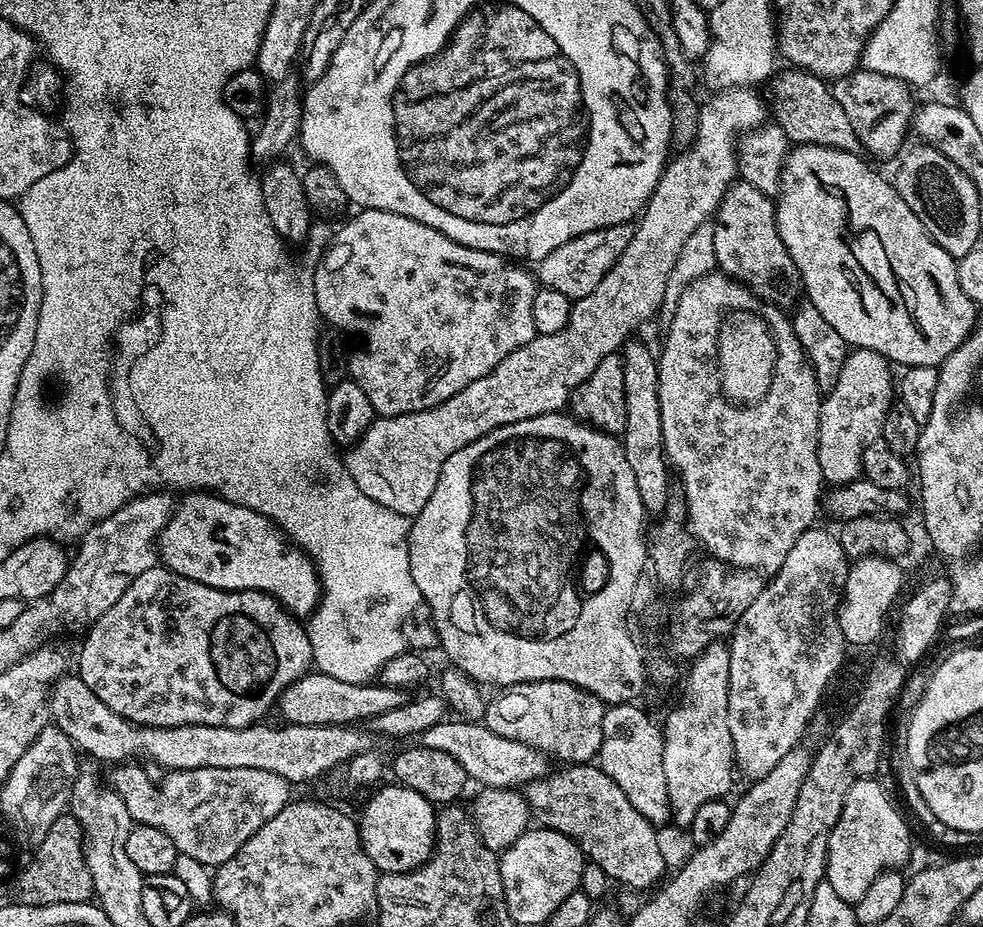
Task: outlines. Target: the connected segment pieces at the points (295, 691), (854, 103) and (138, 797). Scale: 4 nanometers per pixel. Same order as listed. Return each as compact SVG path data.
M315 670L300 676L281 694L278 701L281 721L298 726L318 726L319 724L348 724L366 722L378 714L386 714L386 710L394 710L410 699L403 688L391 688L383 682L351 684L338 682L338 678L330 678Z
M860 68L850 75L841 76L831 83L835 101L850 119L854 132L858 134L861 147L882 158L897 154L915 116L916 102L912 100L911 87L893 76L880 75Z
M124 762L113 774L111 787L126 802L126 810L130 810L133 821L137 825L157 827L168 834L174 846L182 855L190 855L207 866L225 864L260 827L278 810L282 810L290 802L290 785L286 778L278 778L278 774L270 774L270 770L218 770L217 768L199 768L198 770L169 771L160 785L156 785L136 762Z

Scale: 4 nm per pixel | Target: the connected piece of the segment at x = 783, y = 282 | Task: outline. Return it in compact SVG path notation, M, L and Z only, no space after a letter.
M733 183L718 206L714 223L714 254L719 271L740 281L763 303L774 304L781 310L791 309L801 299L798 266L794 266L790 250L782 246L773 197L762 194L762 190L754 190L749 184Z

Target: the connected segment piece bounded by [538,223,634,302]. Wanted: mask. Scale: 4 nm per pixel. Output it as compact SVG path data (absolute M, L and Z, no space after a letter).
M631 223L616 224L613 228L590 230L586 234L578 234L578 238L570 238L570 242L562 242L562 246L558 246L558 250L550 250L550 254L546 254L546 258L539 261L539 283L545 288L566 294L566 298L570 298L573 302L586 298L586 294L590 294L594 290L594 286L598 286L598 282L602 282L602 278L606 278L606 274L612 269L614 262L618 262L618 258L622 258L626 246L630 246L633 231Z

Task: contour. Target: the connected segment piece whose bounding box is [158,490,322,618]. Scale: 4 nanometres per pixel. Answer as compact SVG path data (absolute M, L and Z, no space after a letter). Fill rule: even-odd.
M192 490L187 495L189 496L181 504L179 501L175 505L172 517L160 532L158 560L163 567L182 574L182 578L190 578L218 590L269 592L285 610L297 618L307 618L315 612L322 591L316 567L312 564L312 559L299 548L286 543L284 533L272 521L246 506L231 504L223 496L208 490Z

